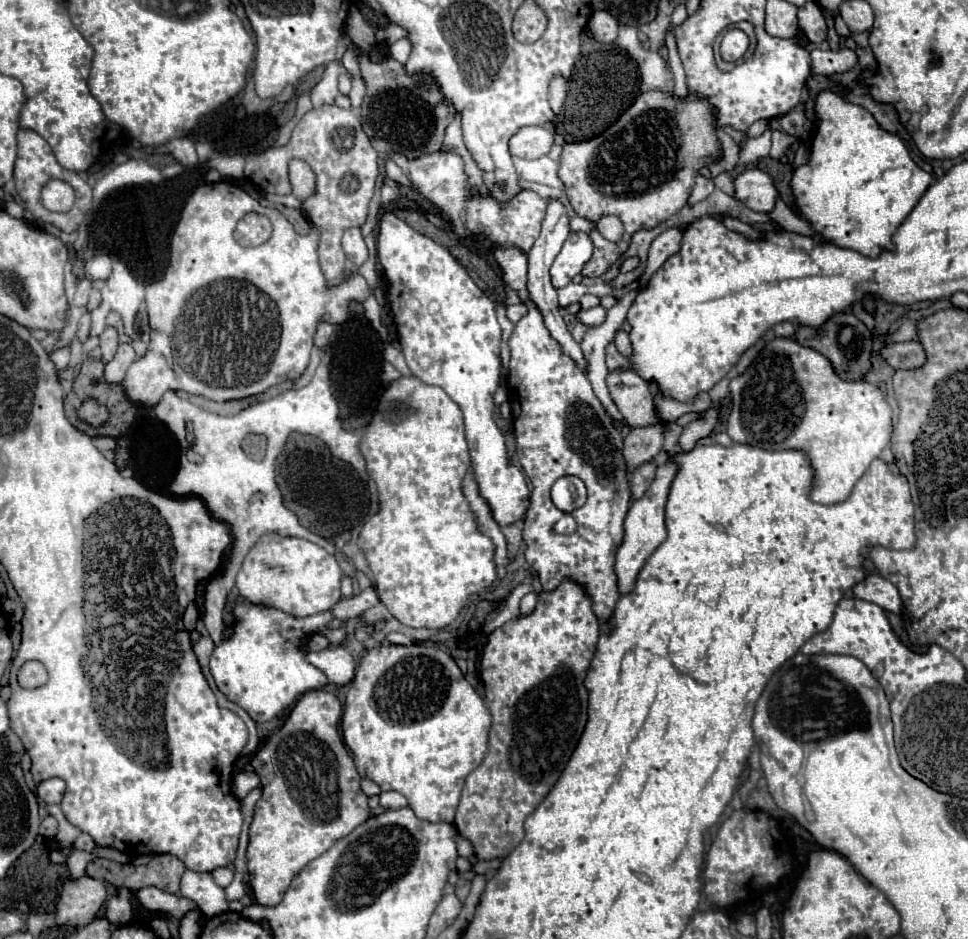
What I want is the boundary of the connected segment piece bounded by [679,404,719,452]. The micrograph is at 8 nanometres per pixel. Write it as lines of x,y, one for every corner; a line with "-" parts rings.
713,404
713,406
705,412
703,418
691,422
691,424
685,428
685,432
681,434
681,440
679,440
683,452
689,452
699,438
705,438
705,436
709,436
709,434
713,432
715,422
717,422
717,408
719,408
719,406

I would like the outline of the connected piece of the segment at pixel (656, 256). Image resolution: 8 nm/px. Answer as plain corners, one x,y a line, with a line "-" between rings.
669,228
665,232
661,232
653,242
651,242
651,248
649,248
649,254
647,254
647,264
645,264
645,280
651,278
651,274
661,268
661,264
673,256
677,250
679,250
679,244
681,244
681,230
679,228

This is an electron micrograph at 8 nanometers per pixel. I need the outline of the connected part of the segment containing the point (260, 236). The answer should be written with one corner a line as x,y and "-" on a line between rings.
237,224
235,238
241,246
259,246
271,236
269,224

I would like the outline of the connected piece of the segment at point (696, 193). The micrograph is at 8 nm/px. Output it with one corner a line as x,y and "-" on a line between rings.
697,174
693,192
691,192
691,196
689,196
689,204
695,204
695,202
699,202
699,200
705,200
711,192
713,192
713,182
711,182
709,178
703,178
701,174

